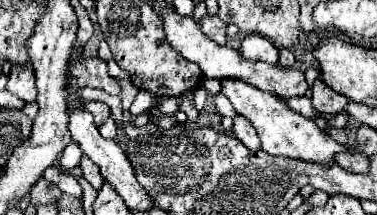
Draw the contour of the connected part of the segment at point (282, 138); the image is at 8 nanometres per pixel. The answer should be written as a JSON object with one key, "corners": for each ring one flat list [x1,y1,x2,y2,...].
{"corners":[[222,80,222,94,230,100,234,110,242,114,258,132,258,138,262,142,262,150,272,156,288,156,304,162,314,162,322,166,330,166,340,152,356,152,354,146,346,148,334,138,330,138,324,130,320,130,314,120,308,120,300,116,298,112,290,110,284,100,280,100,276,94,266,94,242,80]]}

